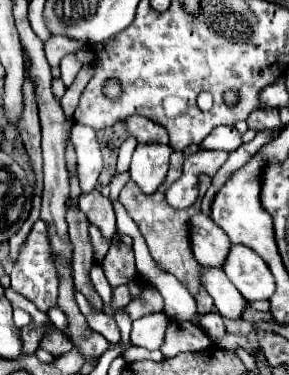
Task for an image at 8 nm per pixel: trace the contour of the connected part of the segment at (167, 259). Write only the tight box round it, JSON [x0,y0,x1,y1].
[119,151,211,296]

